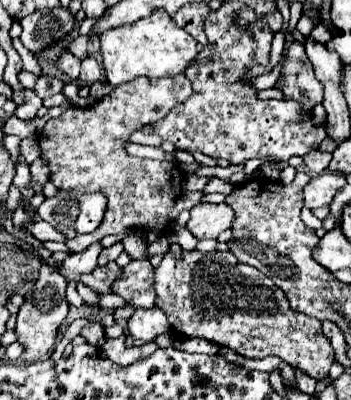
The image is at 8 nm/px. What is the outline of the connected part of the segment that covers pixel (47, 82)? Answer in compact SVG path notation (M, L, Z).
M42 75L39 77L33 91L43 100L47 97L61 93L63 87L64 83L61 80Z

